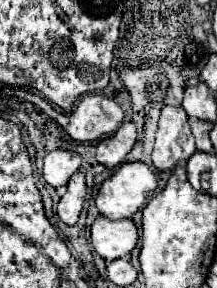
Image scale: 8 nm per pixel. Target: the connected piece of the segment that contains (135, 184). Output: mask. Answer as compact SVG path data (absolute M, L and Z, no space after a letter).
M128 162L114 176L102 182L96 206L110 220L132 218L156 190L156 176L144 162Z

